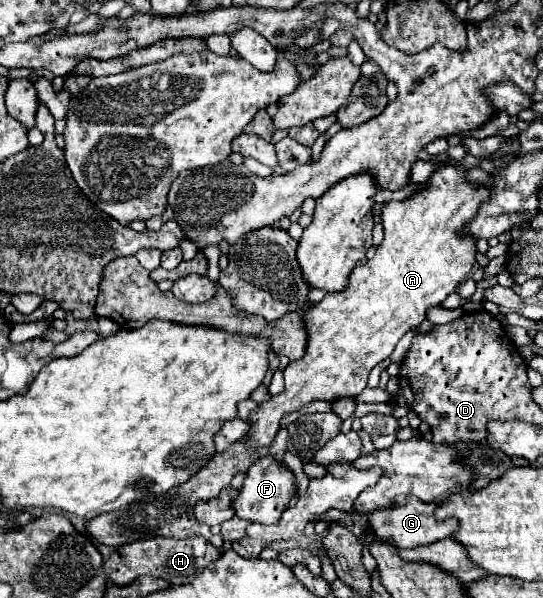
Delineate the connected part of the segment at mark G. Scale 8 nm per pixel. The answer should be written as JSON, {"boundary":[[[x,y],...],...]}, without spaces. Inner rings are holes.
{"boundary":[[[397,497],[393,509],[371,513],[369,527],[375,531],[377,537],[389,539],[389,541],[393,541],[393,545],[397,545],[401,549],[413,549],[419,545],[429,545],[433,541],[453,537],[453,533],[459,529],[459,521],[455,517],[449,517],[445,521],[437,521],[435,519],[437,509],[439,509],[439,505],[419,501],[417,497]]]}

